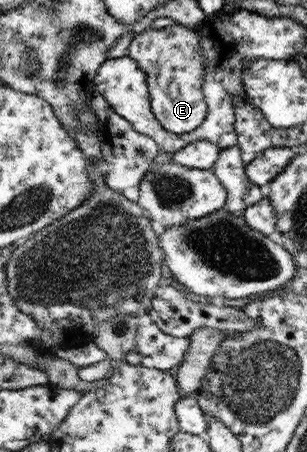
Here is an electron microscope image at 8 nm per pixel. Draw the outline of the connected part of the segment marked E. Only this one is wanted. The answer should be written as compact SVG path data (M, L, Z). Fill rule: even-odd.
M174 25L158 30L143 29L132 40L129 56L141 65L149 87L150 108L153 109L154 117L157 118L161 128L168 132L193 131L205 120L208 112L208 105L201 92L203 70L207 60L198 52L200 37L195 29Z

